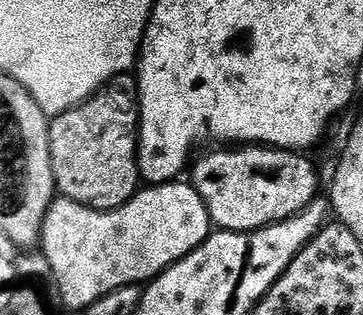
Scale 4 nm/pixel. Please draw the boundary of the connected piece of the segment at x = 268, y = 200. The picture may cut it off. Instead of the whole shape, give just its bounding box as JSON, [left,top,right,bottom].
[190,147,320,233]

